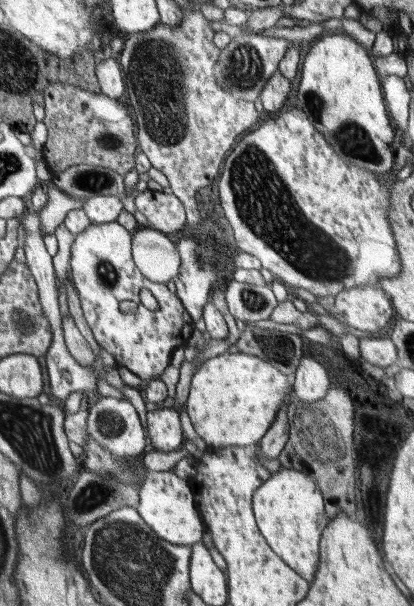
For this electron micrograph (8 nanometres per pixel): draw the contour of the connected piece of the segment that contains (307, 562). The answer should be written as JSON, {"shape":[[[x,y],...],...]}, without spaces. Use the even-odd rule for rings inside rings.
{"shape":[[[282,467],[265,481],[253,496],[256,525],[266,541],[303,579],[314,581],[321,562],[321,538],[329,516],[323,510],[323,496],[311,476]]]}

